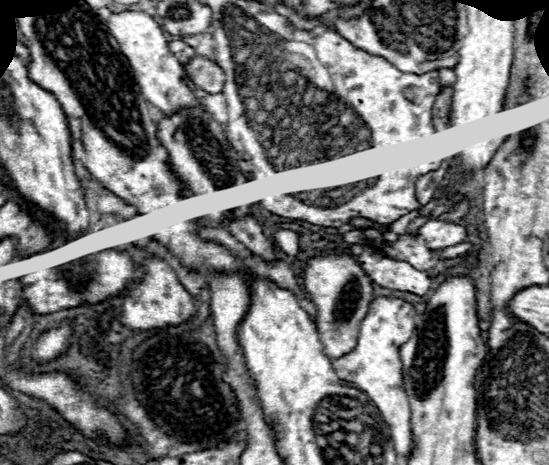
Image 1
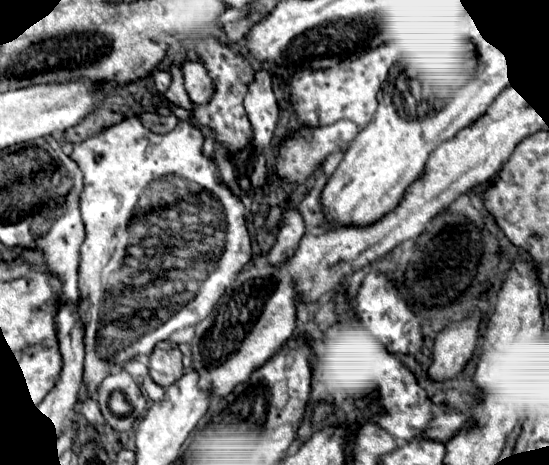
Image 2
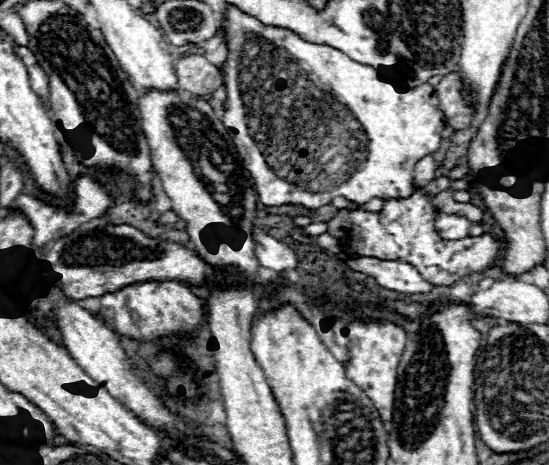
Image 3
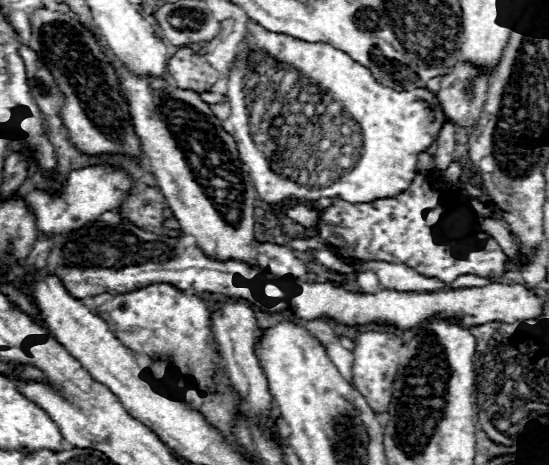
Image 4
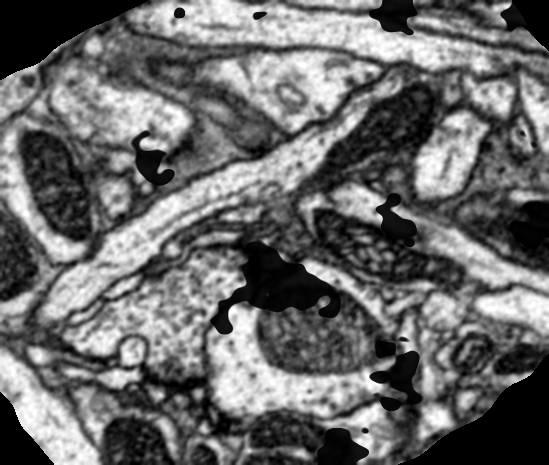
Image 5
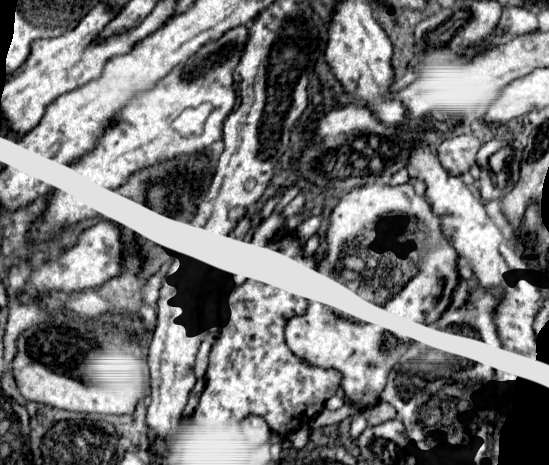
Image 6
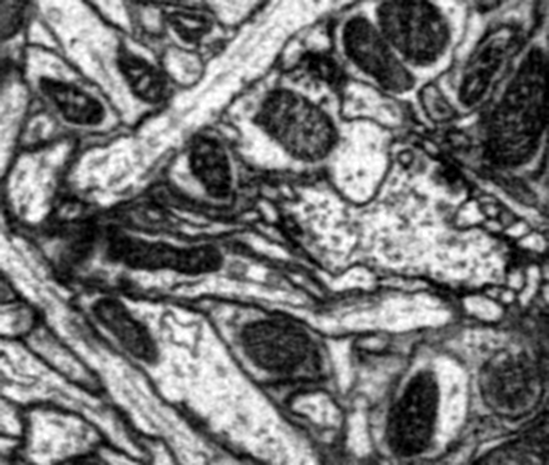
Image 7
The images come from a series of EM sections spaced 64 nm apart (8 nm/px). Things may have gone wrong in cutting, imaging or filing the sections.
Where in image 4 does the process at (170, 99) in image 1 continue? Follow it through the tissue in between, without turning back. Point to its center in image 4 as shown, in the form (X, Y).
(134, 40)

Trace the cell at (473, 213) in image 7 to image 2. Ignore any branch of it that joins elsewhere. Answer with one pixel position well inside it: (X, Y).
(199, 86)

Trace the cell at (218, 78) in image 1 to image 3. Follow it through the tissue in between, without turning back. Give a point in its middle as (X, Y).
(197, 75)

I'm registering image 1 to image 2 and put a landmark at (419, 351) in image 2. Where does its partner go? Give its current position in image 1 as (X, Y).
(109, 323)

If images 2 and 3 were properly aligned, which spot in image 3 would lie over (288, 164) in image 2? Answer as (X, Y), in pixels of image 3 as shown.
(331, 273)

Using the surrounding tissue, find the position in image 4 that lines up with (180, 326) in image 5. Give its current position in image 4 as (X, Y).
(406, 215)

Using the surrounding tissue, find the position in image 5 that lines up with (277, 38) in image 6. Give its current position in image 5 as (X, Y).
(398, 100)

